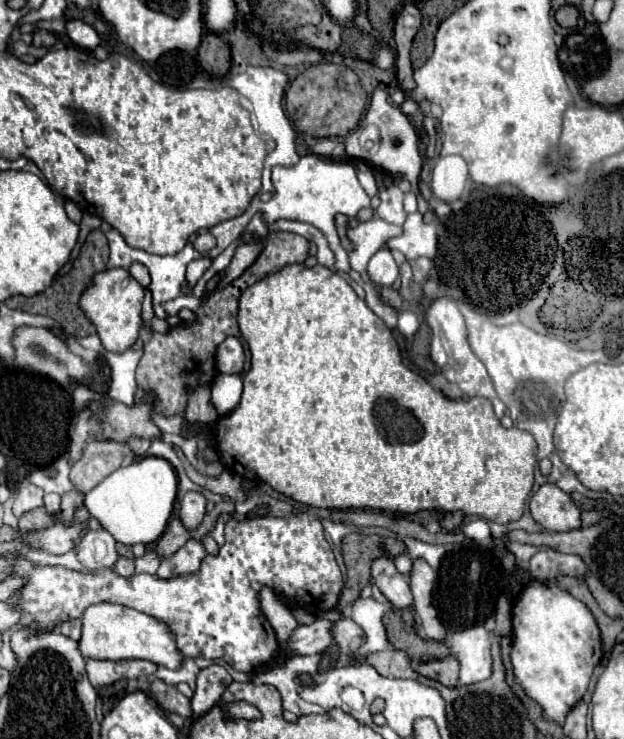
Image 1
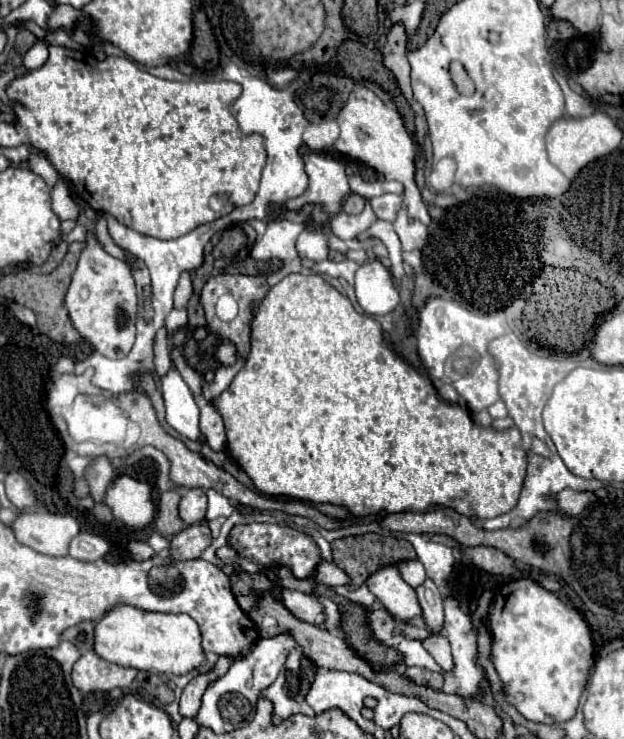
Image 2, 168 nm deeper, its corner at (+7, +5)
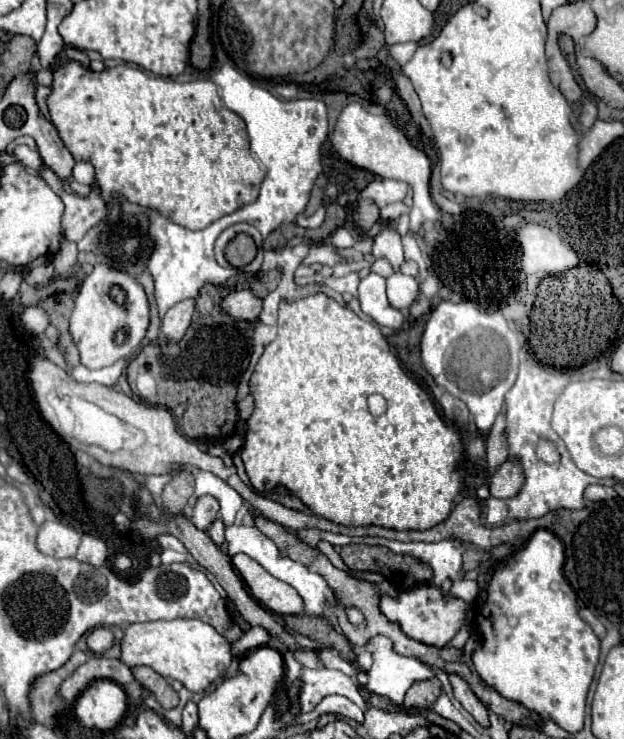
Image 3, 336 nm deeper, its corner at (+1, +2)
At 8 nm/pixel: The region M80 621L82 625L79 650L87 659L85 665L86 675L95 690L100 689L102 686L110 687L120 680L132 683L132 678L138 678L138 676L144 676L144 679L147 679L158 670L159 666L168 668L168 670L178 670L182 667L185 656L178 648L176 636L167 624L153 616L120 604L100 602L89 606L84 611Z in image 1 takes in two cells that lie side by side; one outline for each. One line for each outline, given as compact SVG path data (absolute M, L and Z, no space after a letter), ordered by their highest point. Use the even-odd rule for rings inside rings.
M111 602L89 606L80 619L81 639L79 650L84 658L94 660L124 661L147 660L168 670L182 667L184 654L178 648L171 628L153 616Z
M86 660L86 675L94 686L95 690L102 686L110 687L115 682L125 680L132 683L132 678L144 676L144 679L149 678L158 670L158 665L147 660L124 660L124 661L109 661L109 660Z

